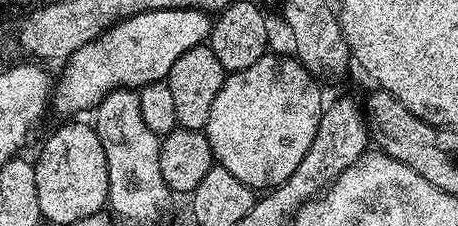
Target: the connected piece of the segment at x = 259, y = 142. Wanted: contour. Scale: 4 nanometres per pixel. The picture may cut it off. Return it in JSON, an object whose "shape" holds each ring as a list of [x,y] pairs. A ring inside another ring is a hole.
{"shape":[[[268,53],[249,69],[230,72],[213,100],[205,128],[216,164],[259,193],[280,187],[301,165],[325,108],[316,76],[288,55]]]}

